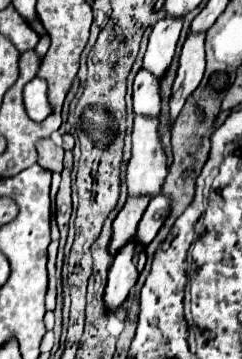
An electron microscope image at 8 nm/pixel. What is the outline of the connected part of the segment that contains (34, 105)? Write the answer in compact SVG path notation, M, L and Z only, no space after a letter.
M33 78L31 82L27 82L23 88L23 102L25 102L25 110L31 120L35 120L35 122L45 120L45 116L51 114L51 106L47 102L45 80Z

